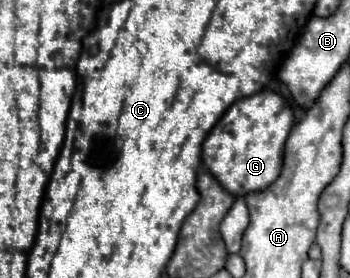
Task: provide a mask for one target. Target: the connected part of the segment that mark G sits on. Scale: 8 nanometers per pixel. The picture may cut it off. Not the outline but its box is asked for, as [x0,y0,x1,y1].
[201,91,293,197]

